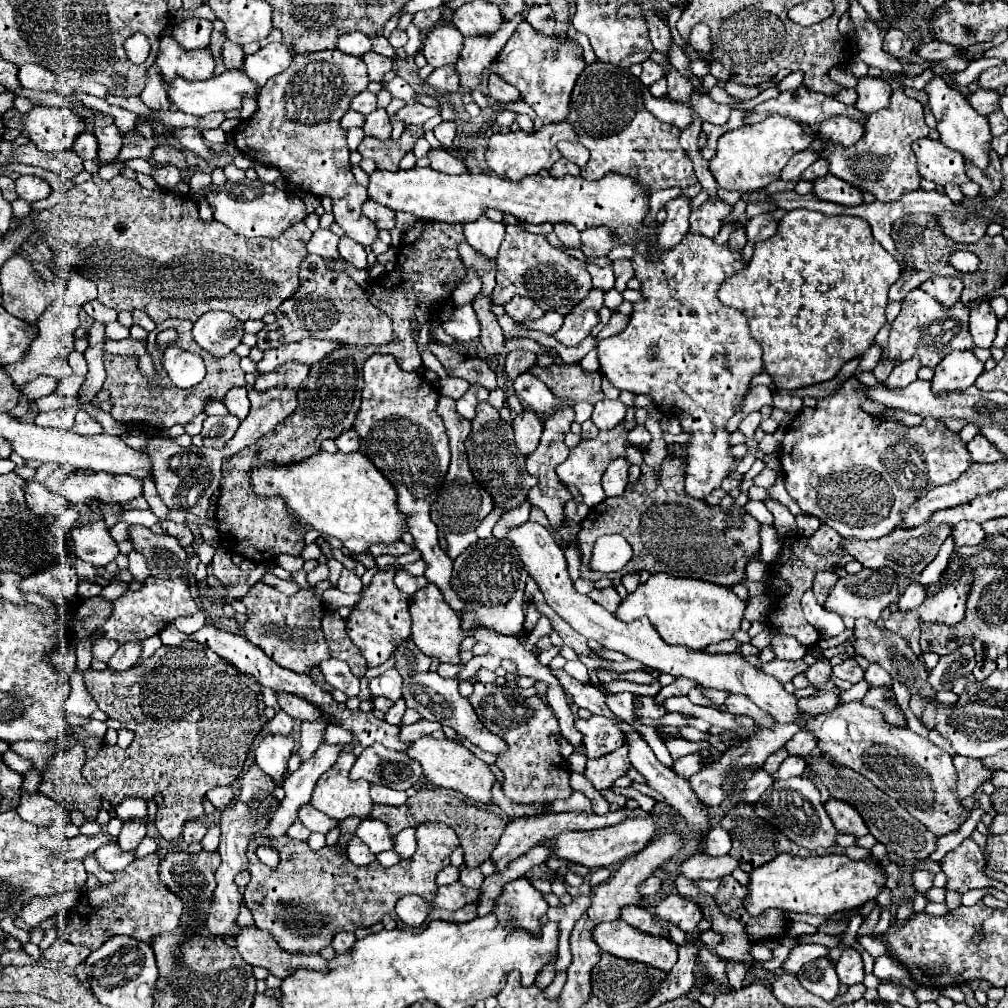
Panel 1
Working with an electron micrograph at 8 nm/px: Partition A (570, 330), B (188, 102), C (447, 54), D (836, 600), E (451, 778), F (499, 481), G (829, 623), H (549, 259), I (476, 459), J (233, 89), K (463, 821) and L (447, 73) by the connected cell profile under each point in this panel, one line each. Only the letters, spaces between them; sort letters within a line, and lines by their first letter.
A
B J
C
D
E
F I
G
H
K
L

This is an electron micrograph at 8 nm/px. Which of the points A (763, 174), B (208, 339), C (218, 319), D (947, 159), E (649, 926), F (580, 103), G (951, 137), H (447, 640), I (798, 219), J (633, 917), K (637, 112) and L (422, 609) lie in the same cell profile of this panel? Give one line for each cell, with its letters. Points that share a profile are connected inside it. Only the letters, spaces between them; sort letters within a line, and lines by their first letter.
A
B C
D
E J
F K
G
H L
I

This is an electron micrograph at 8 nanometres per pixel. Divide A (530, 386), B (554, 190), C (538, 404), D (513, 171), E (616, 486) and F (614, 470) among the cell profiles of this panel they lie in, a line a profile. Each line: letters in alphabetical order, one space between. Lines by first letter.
A C
B
D
E F

